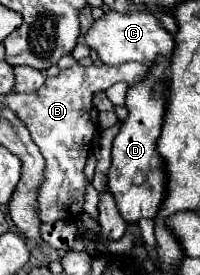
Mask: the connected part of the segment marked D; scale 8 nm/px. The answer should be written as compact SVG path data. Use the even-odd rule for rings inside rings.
M160 59L150 69L146 81L128 89L126 109L128 119L122 123L120 133L112 141L112 165L108 175L108 191L112 193L116 207L126 223L136 223L138 219L154 219L160 207L160 199L164 197L164 163L156 153L156 139L160 135L162 119L164 119L164 97L152 97L152 85L160 77L168 81L166 67L170 61ZM150 173L150 177L146 175Z

